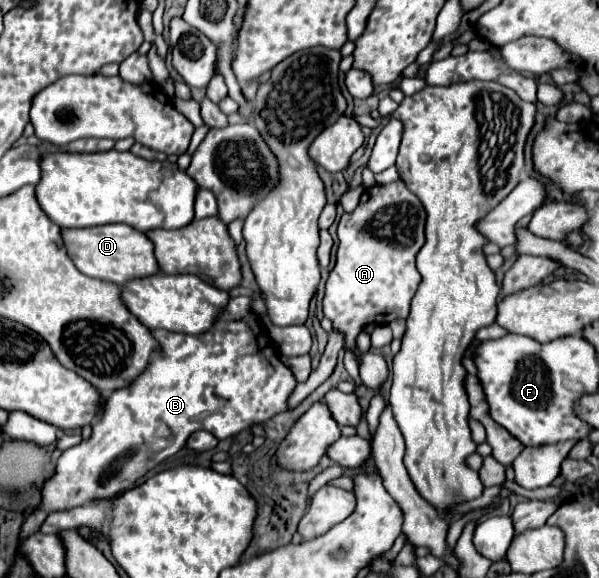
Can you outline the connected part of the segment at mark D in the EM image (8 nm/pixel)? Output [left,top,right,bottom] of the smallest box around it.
[63,224,159,286]

